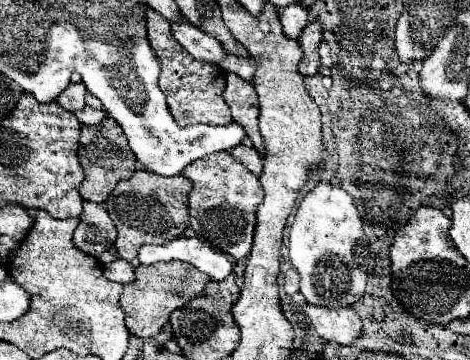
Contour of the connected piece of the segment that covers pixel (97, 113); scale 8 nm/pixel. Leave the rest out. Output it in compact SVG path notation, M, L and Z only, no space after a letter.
M85 105L81 111L75 113L77 119L83 123L83 125L99 125L103 121L103 117L107 115L103 109L93 109L89 105Z

